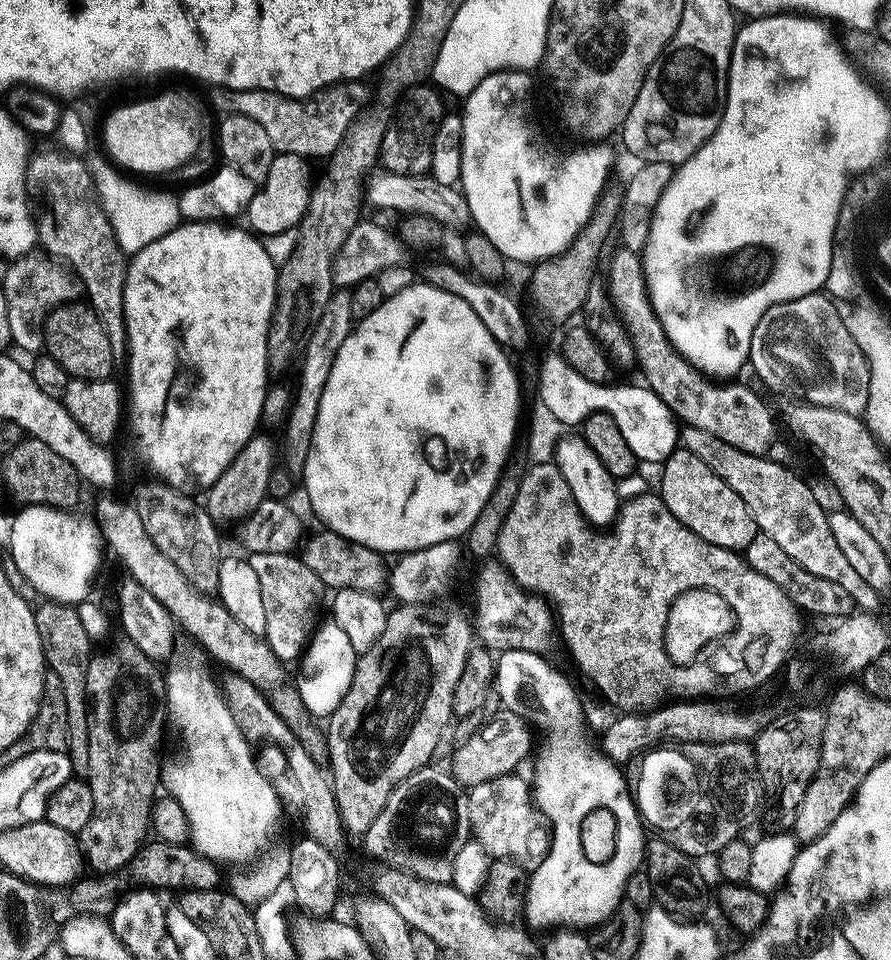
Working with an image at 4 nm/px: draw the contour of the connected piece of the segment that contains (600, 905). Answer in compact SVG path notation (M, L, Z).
M572 830L553 831L552 845L542 866L532 868L526 880L526 895L522 900L522 913L536 928L552 928L562 924L568 930L595 929L603 925L621 907L624 887L631 874L597 867L581 851L581 839Z

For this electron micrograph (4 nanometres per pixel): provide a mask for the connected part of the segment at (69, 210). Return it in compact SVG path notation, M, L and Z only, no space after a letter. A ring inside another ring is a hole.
M60 150L56 152L50 153L49 156L40 156L37 160L35 157L30 164L31 179L35 183L37 180L41 190L48 195L48 201L44 204L44 217L39 217L38 220L38 240L53 257L72 262L71 271L84 283L84 288L88 291L87 303L92 305L92 309L106 326L110 346L120 354L126 348L124 334L126 254L120 249L120 243L116 240L108 215L104 213L94 195L89 165L83 164L79 155L65 154Z

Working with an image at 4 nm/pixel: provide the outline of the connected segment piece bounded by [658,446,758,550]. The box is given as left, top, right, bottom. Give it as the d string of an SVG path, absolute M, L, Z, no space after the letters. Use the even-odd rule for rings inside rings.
M683 446L677 447L672 456L662 464L664 473L660 476L658 494L666 502L666 506L683 525L698 538L710 542L714 546L743 550L754 542L758 529L750 510L746 510L746 502L726 486L714 470L706 466L706 462Z

